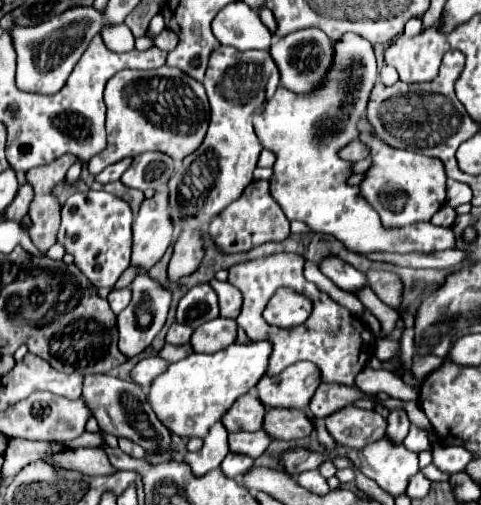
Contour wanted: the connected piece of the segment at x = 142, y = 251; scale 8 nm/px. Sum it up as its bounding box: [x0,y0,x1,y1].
[132,189,172,271]

